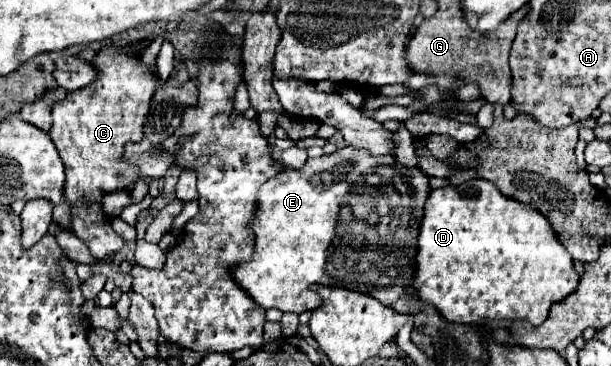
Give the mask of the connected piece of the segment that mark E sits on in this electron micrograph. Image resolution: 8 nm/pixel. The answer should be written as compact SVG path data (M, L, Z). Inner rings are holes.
M343 147L331 155L307 159L301 169L283 171L257 191L257 207L251 219L255 249L247 263L231 267L231 277L265 311L313 311L319 305L311 289L315 283L353 289L379 299L383 305L393 305L403 291L417 297L411 287L415 273L415 239L427 195L427 177L419 169L409 173L409 169L391 155L373 159L367 151Z

